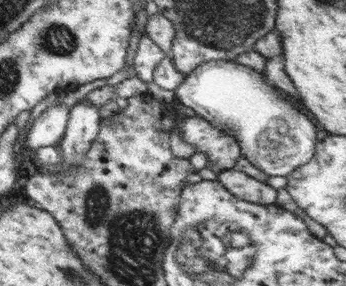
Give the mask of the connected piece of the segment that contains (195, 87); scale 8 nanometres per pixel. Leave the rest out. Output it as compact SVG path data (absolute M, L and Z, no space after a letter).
M234 60L207 61L195 67L186 76L185 81L175 90L174 101L193 109L199 117L236 138L242 156L261 172L265 172L268 176L286 177L309 162L319 140L317 140L317 128L312 120L301 114L302 112L273 87L275 86L271 85L263 74L254 72Z

